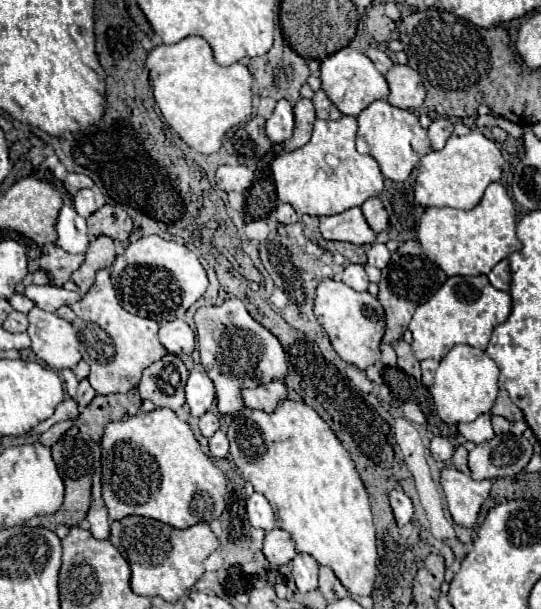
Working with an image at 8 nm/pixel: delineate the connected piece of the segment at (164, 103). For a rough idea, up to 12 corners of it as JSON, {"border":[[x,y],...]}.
{"border":[[202,37],[158,45],[146,67],[180,139],[216,153],[252,111],[246,65]]}

